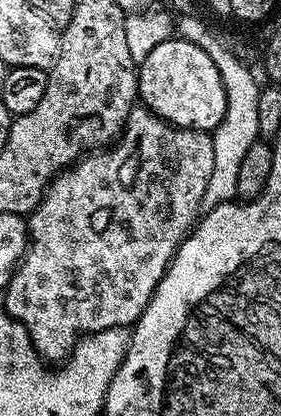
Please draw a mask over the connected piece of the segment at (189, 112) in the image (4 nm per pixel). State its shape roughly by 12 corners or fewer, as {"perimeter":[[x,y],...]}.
{"perimeter":[[180,39],[139,63],[144,108],[212,131],[227,107],[211,55]]}

